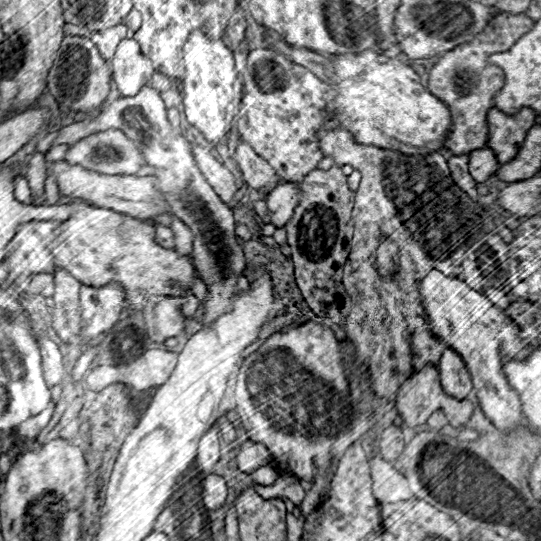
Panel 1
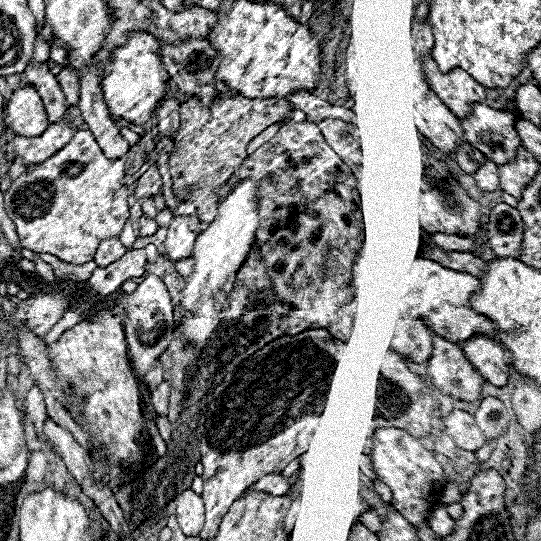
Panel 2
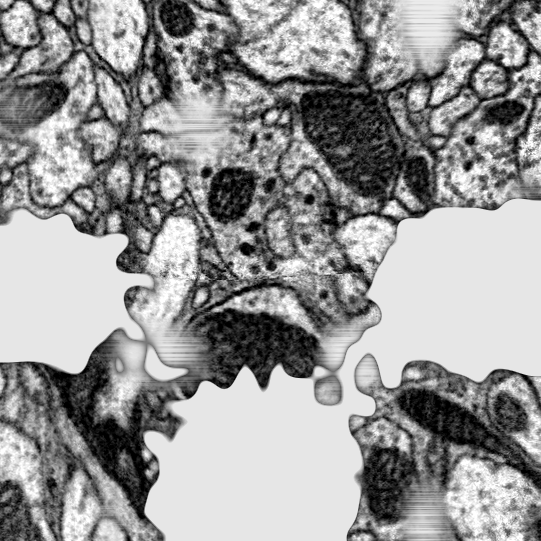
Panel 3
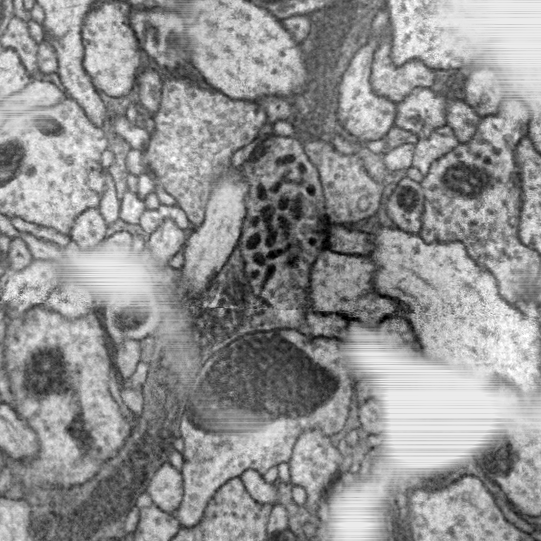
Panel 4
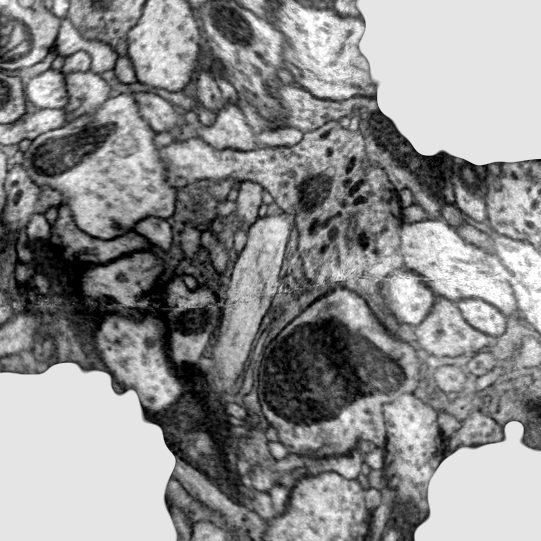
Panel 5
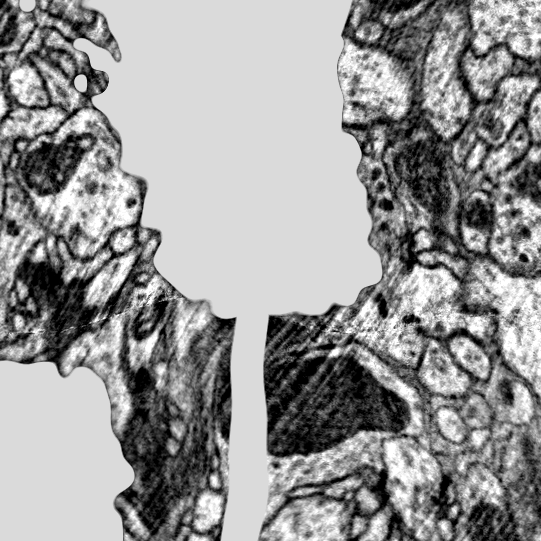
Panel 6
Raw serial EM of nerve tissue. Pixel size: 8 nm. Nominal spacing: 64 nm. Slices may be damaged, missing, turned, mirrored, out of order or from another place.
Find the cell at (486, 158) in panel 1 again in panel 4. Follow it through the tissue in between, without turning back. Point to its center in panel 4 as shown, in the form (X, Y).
(401, 158)

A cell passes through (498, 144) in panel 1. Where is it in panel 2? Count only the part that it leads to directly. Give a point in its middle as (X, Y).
(453, 92)

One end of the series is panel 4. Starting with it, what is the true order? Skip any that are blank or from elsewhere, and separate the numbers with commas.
4, 2, 6, 5, 3, 1

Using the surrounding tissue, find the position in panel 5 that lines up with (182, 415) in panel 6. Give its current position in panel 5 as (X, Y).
(233, 398)

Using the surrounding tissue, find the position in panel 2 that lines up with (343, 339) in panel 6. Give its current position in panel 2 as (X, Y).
(305, 318)

